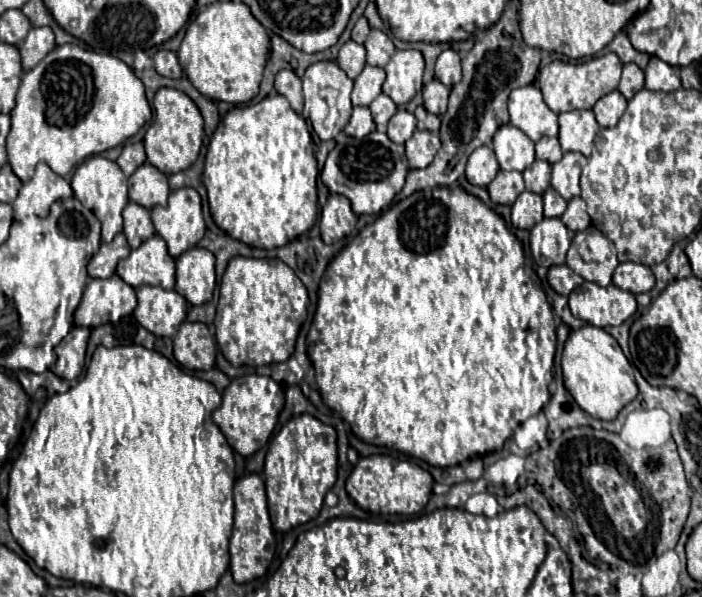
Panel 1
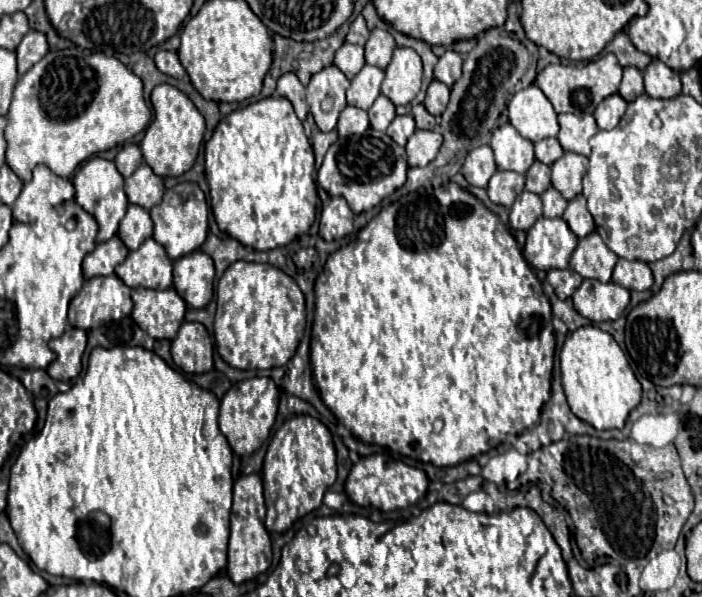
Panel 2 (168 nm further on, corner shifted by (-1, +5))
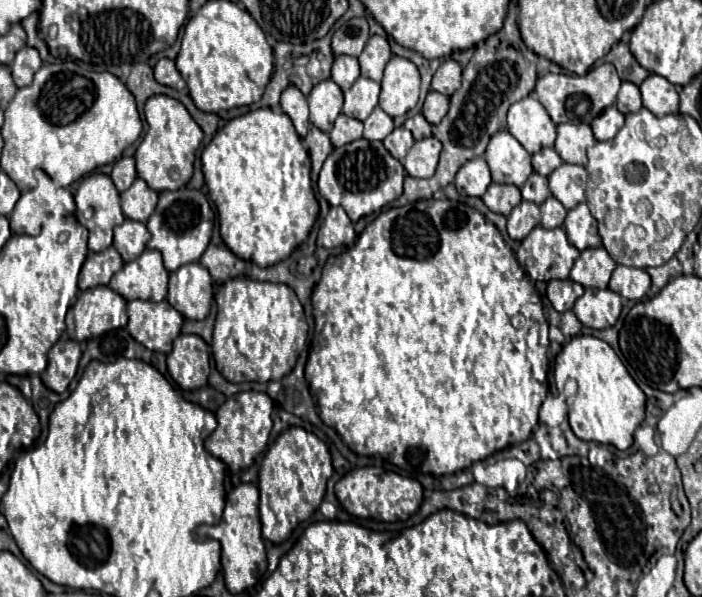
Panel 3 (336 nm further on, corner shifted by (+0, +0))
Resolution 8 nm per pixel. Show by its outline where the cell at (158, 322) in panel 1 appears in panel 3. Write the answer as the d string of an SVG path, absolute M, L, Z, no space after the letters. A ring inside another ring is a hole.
M130 301L128 333L150 351L170 353L174 339L180 335L184 317L168 305L168 301Z

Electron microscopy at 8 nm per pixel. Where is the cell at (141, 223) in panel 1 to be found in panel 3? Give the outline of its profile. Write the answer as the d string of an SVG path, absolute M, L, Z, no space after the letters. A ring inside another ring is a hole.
M126 219L122 225L114 229L114 247L122 255L122 261L134 261L146 249L150 233L144 223Z

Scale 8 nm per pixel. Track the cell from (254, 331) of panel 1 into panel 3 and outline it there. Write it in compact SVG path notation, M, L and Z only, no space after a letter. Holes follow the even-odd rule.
M246 277L230 279L216 293L216 305L218 315L214 325L212 355L216 369L224 379L230 383L266 383L280 379L294 369L299 354L306 347L309 327L303 307L288 285L262 283Z

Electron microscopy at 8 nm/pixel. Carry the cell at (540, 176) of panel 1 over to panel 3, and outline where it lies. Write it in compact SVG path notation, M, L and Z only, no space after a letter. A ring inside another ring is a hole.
M532 173L520 191L522 191L522 199L540 205L540 203L544 203L544 201L548 199L548 195L550 195L548 179L542 177L542 175L538 175L538 173Z

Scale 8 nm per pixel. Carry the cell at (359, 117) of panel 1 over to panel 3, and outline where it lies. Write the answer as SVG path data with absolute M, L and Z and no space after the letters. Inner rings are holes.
M340 113L340 117L334 123L334 129L330 131L332 145L334 147L342 147L342 145L352 143L352 141L356 141L360 137L362 137L362 121Z

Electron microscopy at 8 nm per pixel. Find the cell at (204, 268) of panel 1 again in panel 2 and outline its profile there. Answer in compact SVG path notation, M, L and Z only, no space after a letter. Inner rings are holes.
M195 250L173 262L173 284L191 308L203 308L213 298L215 268L209 254Z

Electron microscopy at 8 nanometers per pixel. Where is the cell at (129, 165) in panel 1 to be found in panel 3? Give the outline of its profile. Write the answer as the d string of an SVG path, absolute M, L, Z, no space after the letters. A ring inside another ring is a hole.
M122 157L114 163L114 169L110 173L110 179L114 181L116 189L122 193L124 189L128 189L132 185L132 181L136 179L136 167L134 167L134 159L132 157Z

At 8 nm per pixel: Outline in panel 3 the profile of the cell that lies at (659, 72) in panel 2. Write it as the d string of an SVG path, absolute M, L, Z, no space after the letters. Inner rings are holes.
M650 75L640 85L642 105L656 117L678 113L678 91L676 87L660 75Z

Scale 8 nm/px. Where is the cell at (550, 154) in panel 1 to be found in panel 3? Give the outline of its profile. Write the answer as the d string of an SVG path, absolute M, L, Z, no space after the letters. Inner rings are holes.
M546 147L546 149L540 149L538 153L532 155L532 167L534 167L534 171L540 173L540 175L544 175L544 177L548 177L560 165L562 165L562 159L560 159L560 155L554 149Z

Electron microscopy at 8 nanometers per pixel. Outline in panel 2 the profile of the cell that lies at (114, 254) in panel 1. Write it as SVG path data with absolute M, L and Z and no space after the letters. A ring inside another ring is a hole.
M113 236L107 242L99 242L95 246L95 250L91 254L85 256L83 260L83 274L85 278L93 278L93 276L109 276L113 274L115 266L121 264L127 258L129 250L127 246L121 242L119 236Z

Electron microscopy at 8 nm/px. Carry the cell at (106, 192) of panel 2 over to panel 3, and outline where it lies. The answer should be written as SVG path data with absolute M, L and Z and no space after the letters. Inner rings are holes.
M92 173L82 179L78 191L76 191L76 219L90 231L88 237L88 249L98 253L112 245L112 229L124 221L124 213L120 209L120 195L116 187L112 185L112 179L102 173Z

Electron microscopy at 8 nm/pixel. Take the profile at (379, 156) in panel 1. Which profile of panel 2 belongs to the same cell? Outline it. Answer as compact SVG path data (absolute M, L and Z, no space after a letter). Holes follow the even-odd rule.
M369 128L361 136L339 138L325 154L325 160L317 172L317 182L331 196L343 196L355 214L371 210L381 204L383 198L393 194L405 184L407 174L407 154L393 138L385 132Z

